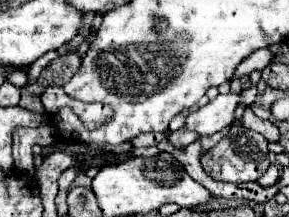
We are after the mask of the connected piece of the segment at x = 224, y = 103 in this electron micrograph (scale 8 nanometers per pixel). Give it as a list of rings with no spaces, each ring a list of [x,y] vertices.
[[[218,94],[214,100],[210,100],[206,106],[190,112],[186,118],[186,128],[202,136],[212,136],[214,132],[220,132],[222,128],[232,124],[234,110],[238,106],[238,94]]]

